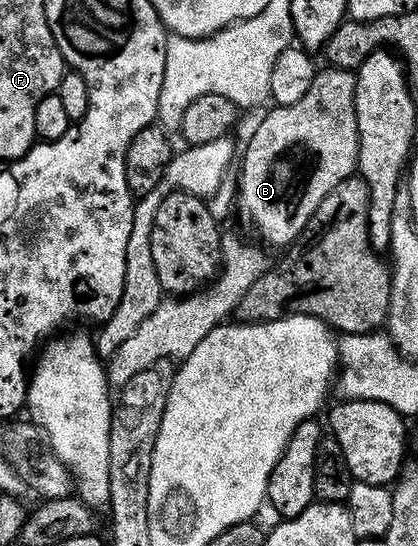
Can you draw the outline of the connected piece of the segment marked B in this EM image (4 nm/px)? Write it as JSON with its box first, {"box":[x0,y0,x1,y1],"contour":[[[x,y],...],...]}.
{"box":[237,67,359,246],"contour":[[[320,67],[313,78],[313,86],[309,86],[309,90],[305,90],[301,99],[292,104],[272,107],[272,109],[272,112],[269,112],[269,110],[263,112],[261,126],[257,126],[253,138],[246,141],[244,148],[247,149],[244,152],[242,149],[241,160],[243,156],[243,165],[239,168],[239,184],[237,183],[237,212],[240,212],[259,231],[259,236],[264,240],[264,242],[262,241],[264,245],[283,244],[282,246],[290,246],[306,230],[309,218],[313,218],[313,214],[317,210],[317,206],[321,206],[325,194],[329,194],[329,190],[333,190],[333,186],[345,182],[345,178],[349,178],[356,171],[359,135],[357,134],[357,114],[355,113],[355,73],[350,68]]]}

